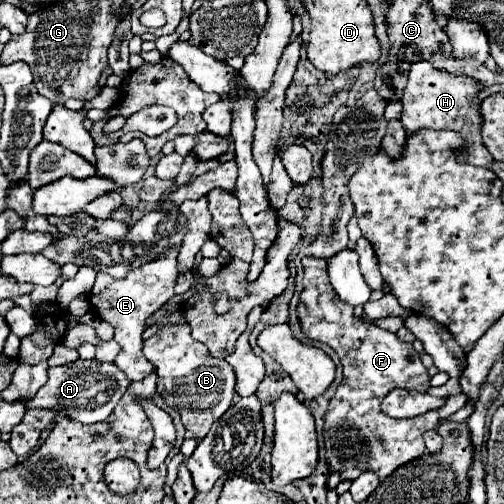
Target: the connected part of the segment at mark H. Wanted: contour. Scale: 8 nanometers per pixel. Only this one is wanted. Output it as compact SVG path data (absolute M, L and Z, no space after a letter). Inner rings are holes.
M428 61L412 63L408 73L408 85L402 95L404 111L402 111L402 125L406 133L414 133L418 129L456 129L460 135L468 141L468 153L466 161L472 165L484 165L492 163L492 155L488 155L488 149L484 147L480 139L480 91L484 85L472 77L462 77L448 73L444 69L434 67Z

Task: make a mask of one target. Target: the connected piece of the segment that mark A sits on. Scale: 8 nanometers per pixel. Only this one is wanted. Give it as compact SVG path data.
M78 359L64 367L50 367L48 381L38 389L38 393L32 399L22 399L22 405L26 409L48 409L60 413L64 411L68 419L80 423L98 423L112 413L128 385L130 379L114 363Z

